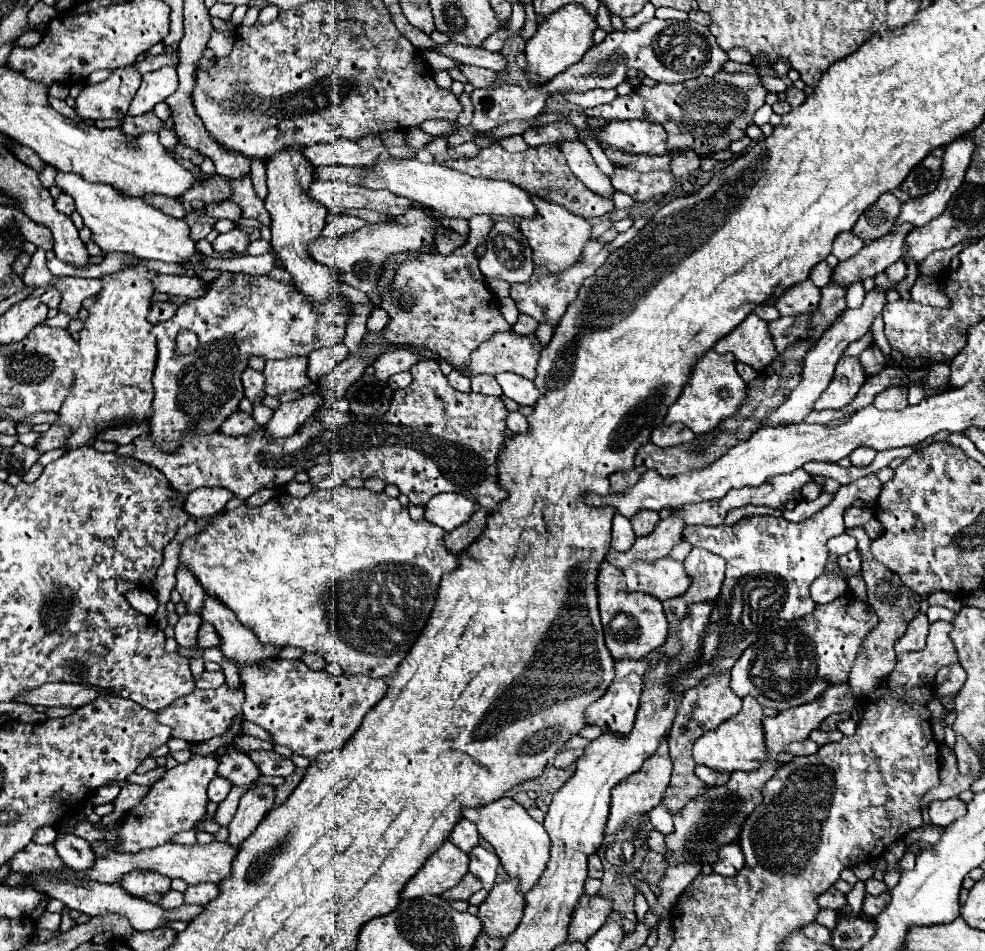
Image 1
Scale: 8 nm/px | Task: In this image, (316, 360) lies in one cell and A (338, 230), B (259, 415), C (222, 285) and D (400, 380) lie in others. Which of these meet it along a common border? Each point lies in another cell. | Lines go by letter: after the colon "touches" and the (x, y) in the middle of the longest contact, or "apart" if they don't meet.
A: apart
B: apart
C: touches (324, 346)
D: apart

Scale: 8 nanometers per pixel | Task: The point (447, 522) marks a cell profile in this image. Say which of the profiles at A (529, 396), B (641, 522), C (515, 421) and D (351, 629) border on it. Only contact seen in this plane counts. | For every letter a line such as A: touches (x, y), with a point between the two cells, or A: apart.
A: apart
B: apart
C: apart
D: touches (435, 525)

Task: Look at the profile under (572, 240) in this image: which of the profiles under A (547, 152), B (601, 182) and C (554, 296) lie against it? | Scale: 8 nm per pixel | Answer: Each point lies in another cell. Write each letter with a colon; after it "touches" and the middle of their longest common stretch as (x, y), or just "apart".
A: touches (559, 205)
B: apart
C: touches (565, 268)

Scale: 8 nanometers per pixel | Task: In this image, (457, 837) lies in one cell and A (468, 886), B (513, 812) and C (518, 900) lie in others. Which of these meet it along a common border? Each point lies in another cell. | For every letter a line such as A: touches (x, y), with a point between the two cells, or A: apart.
A: apart
B: touches (473, 823)
C: apart

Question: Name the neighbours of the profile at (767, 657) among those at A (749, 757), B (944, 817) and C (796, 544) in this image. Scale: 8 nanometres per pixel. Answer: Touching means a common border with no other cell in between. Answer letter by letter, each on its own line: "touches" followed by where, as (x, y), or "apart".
A: touches (756, 701)
B: apart
C: touches (768, 628)

